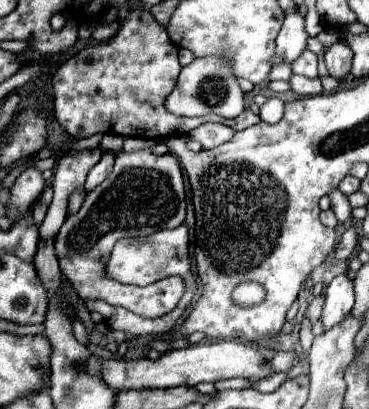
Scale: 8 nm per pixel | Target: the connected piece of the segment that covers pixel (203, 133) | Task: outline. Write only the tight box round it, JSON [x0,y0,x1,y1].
[188,123,234,149]

